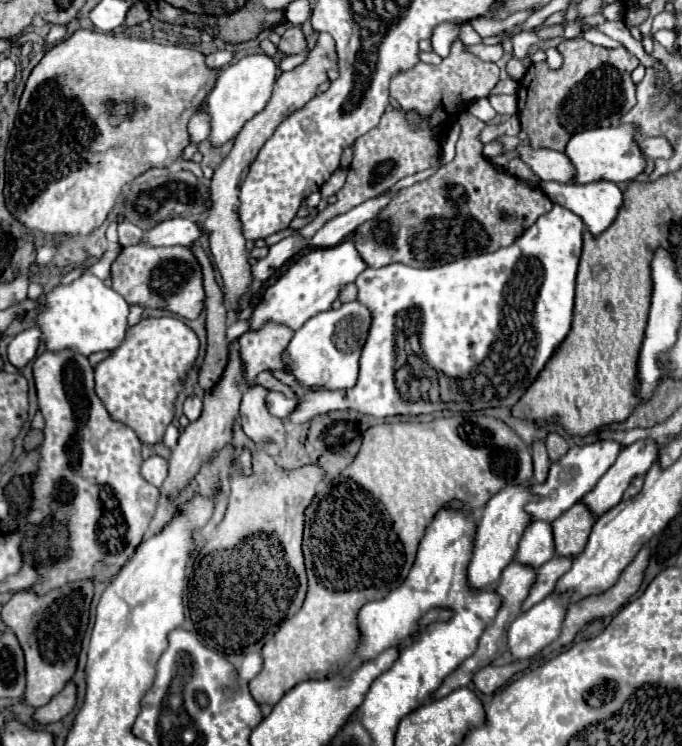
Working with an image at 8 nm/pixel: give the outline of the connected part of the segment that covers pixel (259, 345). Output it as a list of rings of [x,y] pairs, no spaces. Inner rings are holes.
[[[264,326],[264,330],[246,332],[240,336],[238,354],[242,360],[242,374],[246,388],[254,386],[256,376],[264,370],[284,370],[284,362],[280,362],[280,354],[286,350],[294,332],[286,326]]]

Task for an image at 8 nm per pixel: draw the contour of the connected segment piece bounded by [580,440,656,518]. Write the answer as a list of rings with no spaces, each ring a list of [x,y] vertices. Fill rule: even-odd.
[[[638,440],[632,446],[626,446],[610,470],[598,480],[594,490],[582,496],[582,504],[598,518],[610,508],[614,508],[620,500],[628,482],[634,476],[646,474],[648,468],[656,460],[656,444],[650,440]]]

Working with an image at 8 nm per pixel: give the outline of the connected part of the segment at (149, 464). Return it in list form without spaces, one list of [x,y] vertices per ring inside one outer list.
[[[150,456],[148,460],[144,460],[142,464],[142,478],[146,482],[150,482],[152,486],[160,486],[164,482],[168,474],[168,464],[164,458],[160,456]]]

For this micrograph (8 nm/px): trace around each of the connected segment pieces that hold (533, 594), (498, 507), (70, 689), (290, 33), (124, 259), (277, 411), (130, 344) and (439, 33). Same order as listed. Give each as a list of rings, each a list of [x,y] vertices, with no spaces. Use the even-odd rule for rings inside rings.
[[[554,556],[552,560],[548,560],[546,564],[542,564],[538,570],[536,570],[536,580],[534,584],[530,586],[530,594],[528,598],[522,602],[522,612],[526,612],[528,608],[532,608],[534,604],[542,602],[548,594],[552,594],[554,590],[554,584],[556,580],[566,574],[572,566],[572,560],[570,558],[558,558]]]
[[[506,486],[504,490],[500,490],[498,494],[494,494],[488,500],[488,504],[484,506],[484,510],[480,512],[480,516],[476,520],[476,530],[474,530],[474,538],[472,538],[472,558],[466,568],[466,580],[468,580],[470,590],[482,592],[482,590],[490,588],[492,584],[496,584],[502,570],[514,560],[518,542],[520,542],[526,526],[530,524],[528,514],[524,514],[524,504],[532,498],[536,498],[536,496],[532,496],[530,488]]]
[[[68,682],[64,686],[64,690],[60,694],[56,694],[48,704],[36,708],[34,712],[34,720],[38,724],[52,724],[52,722],[58,722],[62,720],[76,704],[76,686],[72,682]]]
[[[290,26],[284,34],[282,34],[282,40],[278,44],[278,50],[286,56],[290,54],[302,54],[306,50],[306,40],[304,40],[304,34],[298,26]]]
[[[186,246],[122,248],[118,258],[112,262],[112,290],[122,294],[130,306],[138,304],[140,308],[164,308],[190,320],[204,308],[202,270]]]
[[[268,392],[268,394],[266,394],[266,406],[268,406],[268,412],[270,412],[272,416],[286,418],[286,416],[294,410],[296,400],[288,400],[288,398],[284,398],[284,394]]]
[[[148,318],[128,330],[126,340],[112,352],[110,358],[102,360],[96,370],[96,394],[104,402],[110,416],[126,426],[134,428],[138,438],[144,444],[156,444],[162,440],[166,426],[174,418],[174,400],[182,390],[182,380],[198,356],[198,338],[196,334],[178,318]]]
[[[446,22],[446,24],[440,24],[436,26],[434,34],[432,34],[432,48],[438,56],[446,58],[450,54],[450,46],[452,42],[458,38],[458,32],[460,32],[460,24],[452,24],[452,22]]]

